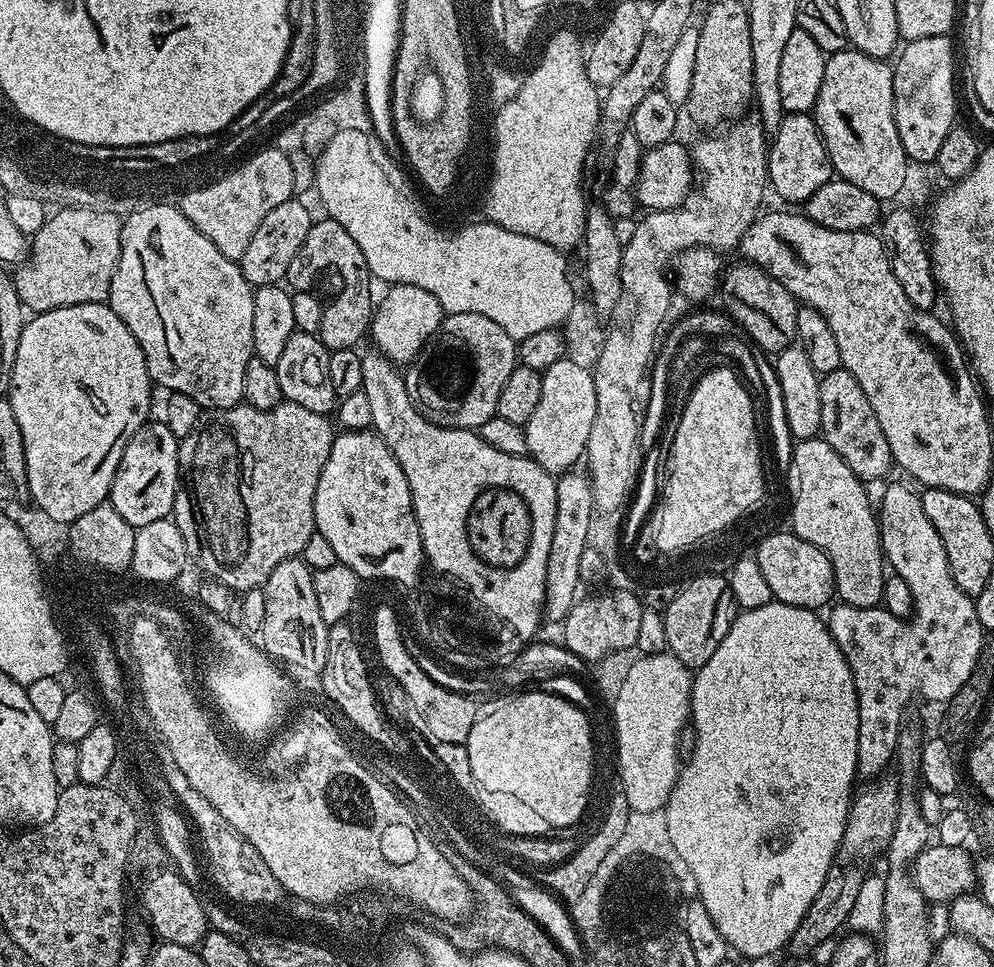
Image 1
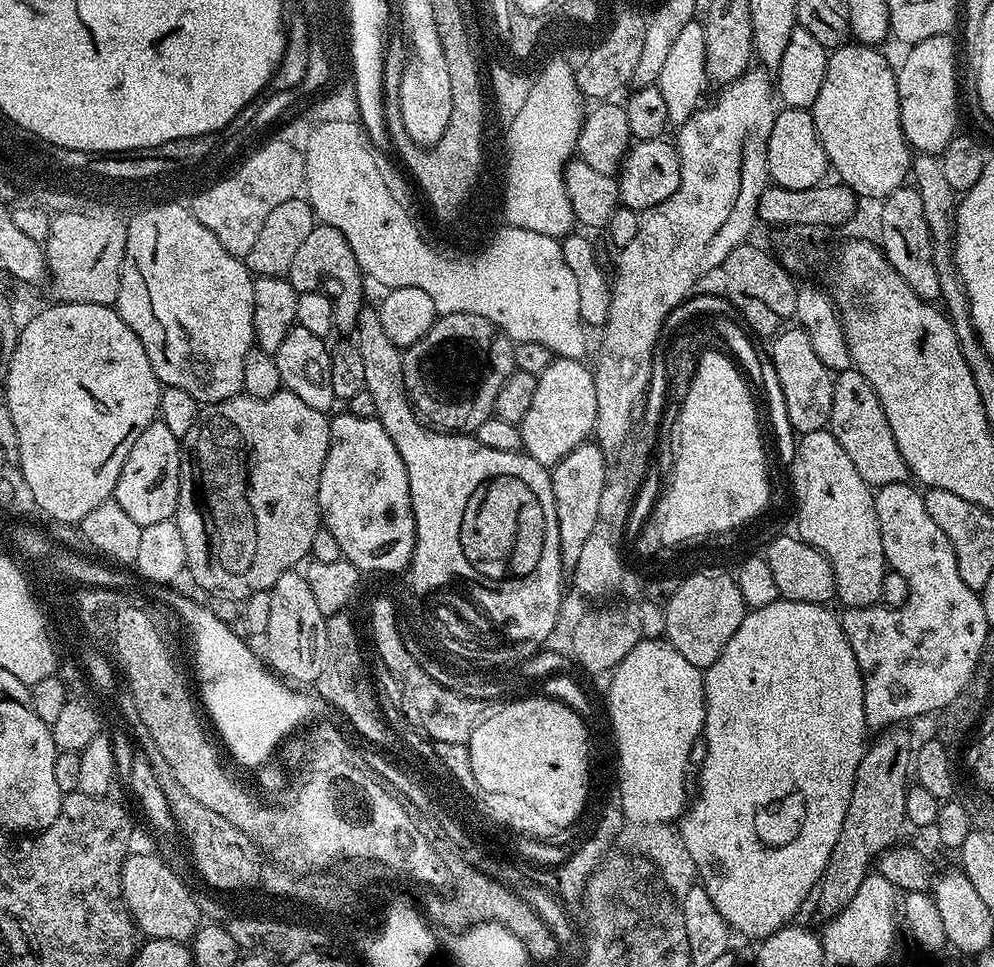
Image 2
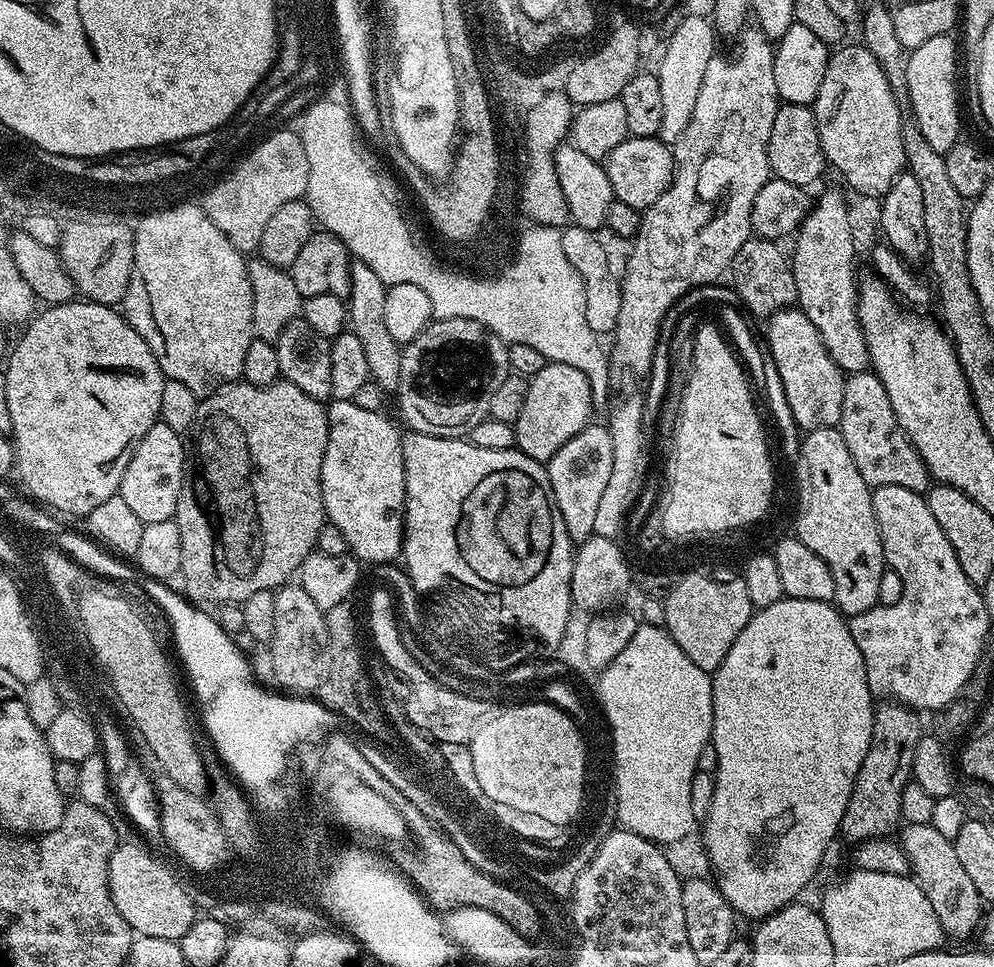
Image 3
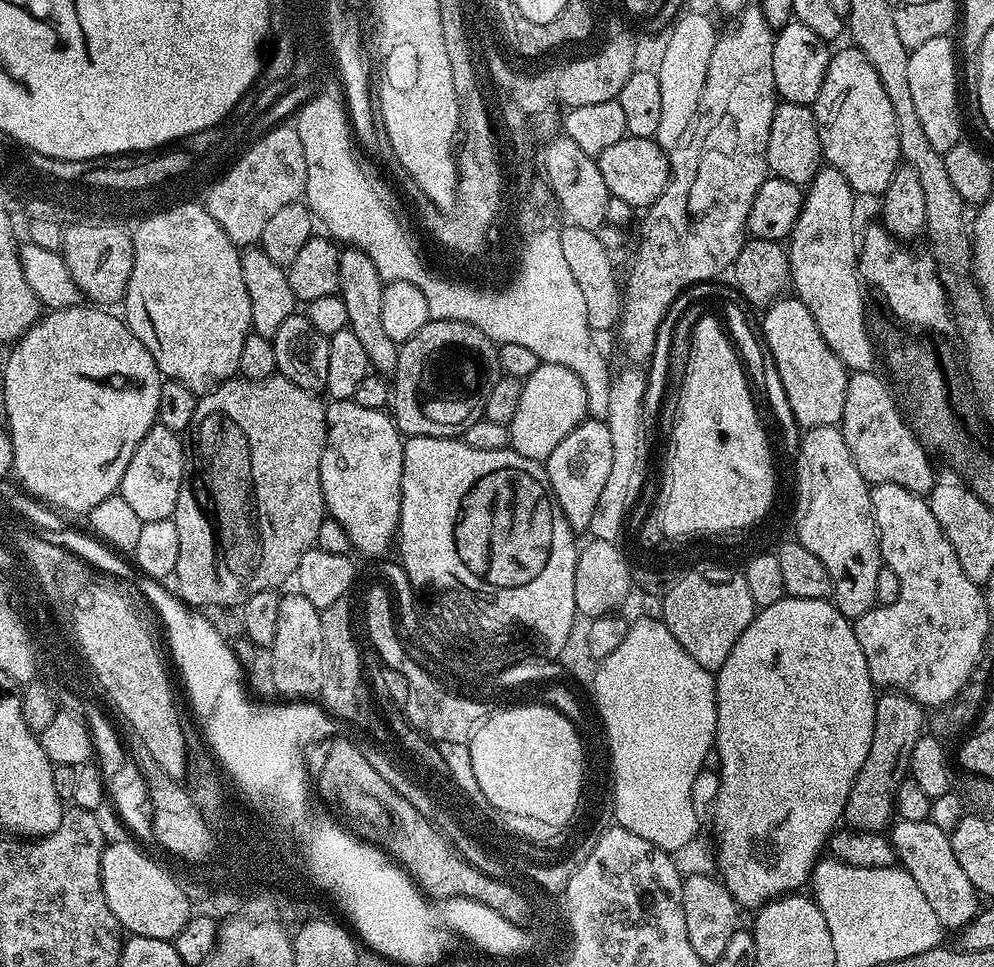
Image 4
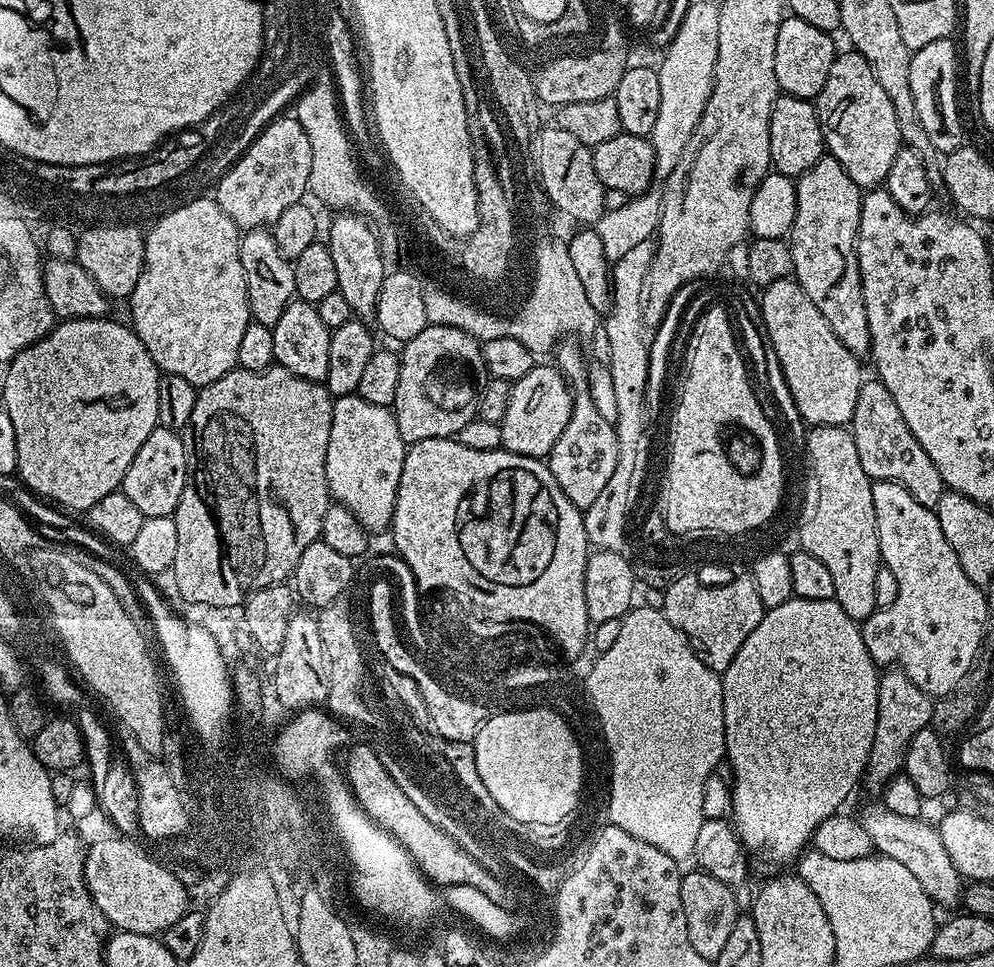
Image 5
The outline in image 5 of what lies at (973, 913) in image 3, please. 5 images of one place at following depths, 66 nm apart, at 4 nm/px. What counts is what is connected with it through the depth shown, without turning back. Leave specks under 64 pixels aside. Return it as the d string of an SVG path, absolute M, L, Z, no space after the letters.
M879 803L872 804L864 813L858 816L859 822L870 836L873 849L881 856L894 858L894 862L902 862L914 878L918 878L922 890L932 900L933 905L941 909L959 905L966 884L960 872L950 862L950 854L946 854L946 846L942 846L942 838L935 827L932 828L924 818L898 818L898 814L890 814Z

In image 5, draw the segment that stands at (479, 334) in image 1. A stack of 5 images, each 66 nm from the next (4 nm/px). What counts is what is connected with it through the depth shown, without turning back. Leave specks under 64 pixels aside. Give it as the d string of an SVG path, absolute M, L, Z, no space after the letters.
M427 324L422 334L403 341L399 349L398 394L394 394L392 415L398 422L398 434L402 434L405 445L411 446L419 440L447 440L455 438L466 426L466 422L477 419L480 390L486 383L481 341L454 326Z

